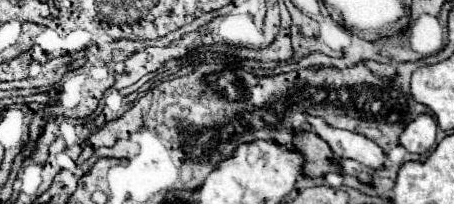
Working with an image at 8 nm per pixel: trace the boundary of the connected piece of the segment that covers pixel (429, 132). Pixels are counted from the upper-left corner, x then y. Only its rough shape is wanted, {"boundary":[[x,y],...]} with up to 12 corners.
{"boundary":[[431,114],[411,120],[399,142],[415,154],[435,146]]}

